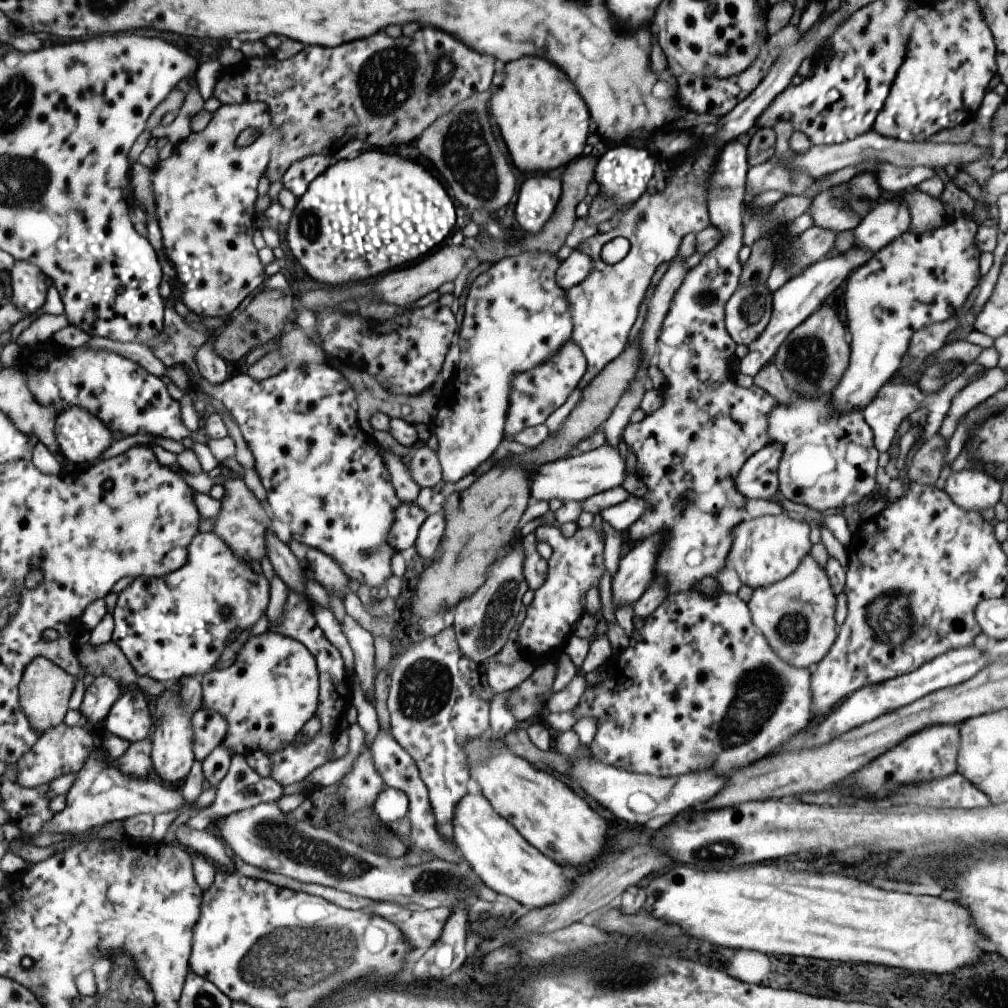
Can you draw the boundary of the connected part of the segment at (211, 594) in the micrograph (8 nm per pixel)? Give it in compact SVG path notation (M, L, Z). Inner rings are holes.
M197 532L197 534L193 536L193 540L191 540L187 552L189 552L189 562L185 562L181 568L165 576L159 576L159 578L134 577L133 582L131 582L125 590L117 594L117 600L112 612L113 629L110 640L121 650L121 654L125 656L137 676L149 676L149 678L153 678L153 680L165 685L174 683L175 680L179 680L182 676L192 677L195 674L205 674L205 672L211 671L211 668L215 666L215 662L219 660L223 648L225 648L225 638L227 638L235 628L243 630L247 627L251 627L261 618L261 614L263 614L263 612L265 613L267 602L269 602L269 585L267 580L263 578L263 573L259 572L257 568L246 563L244 560L239 560L239 557L233 556L231 548L229 548L215 532Z

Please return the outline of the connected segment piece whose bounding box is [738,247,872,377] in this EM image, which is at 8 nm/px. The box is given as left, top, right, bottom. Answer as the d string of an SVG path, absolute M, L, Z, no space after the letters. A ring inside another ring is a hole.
M851 247L845 254L838 254L832 258L824 258L810 264L798 275L790 278L772 292L771 298L771 316L767 326L760 333L757 339L754 339L747 346L747 355L738 360L738 373L753 377L764 366L772 362L775 352L784 342L785 336L792 332L798 324L801 324L810 314L813 314L823 303L823 300L846 280L849 273L855 268L865 264L866 260L871 258L871 252L865 252L861 248Z

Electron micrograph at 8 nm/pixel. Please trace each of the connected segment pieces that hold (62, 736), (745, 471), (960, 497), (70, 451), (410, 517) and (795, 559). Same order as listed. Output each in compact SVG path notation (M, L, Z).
M61 723L40 734L35 744L31 744L31 748L25 754L21 754L21 758L15 762L17 786L22 789L35 789L58 776L77 772L85 764L89 752L94 747L93 735L94 732L81 728L81 723L74 727Z
M768 443L743 462L733 482L736 492L745 499L778 498L778 481L775 472L781 454L780 445Z
M963 469L950 472L942 492L958 508L979 511L989 515L1001 498L1002 482L983 471Z
M71 406L54 418L53 434L59 453L77 464L95 462L111 446L108 428L89 412Z
M399 502L395 509L391 530L387 534L387 544L395 551L411 548L425 517L426 513L415 502L411 504Z
M785 513L778 516L761 516L750 518L745 516L733 529L730 530L730 550L726 557L726 563L737 573L741 585L751 589L765 587L784 577L787 577L799 565L801 558L810 550L810 526L801 520L793 520Z

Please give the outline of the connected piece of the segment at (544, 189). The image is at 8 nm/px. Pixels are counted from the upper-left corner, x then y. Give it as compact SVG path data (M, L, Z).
M533 174L524 178L517 189L514 220L523 230L535 234L547 222L561 196L558 174Z

